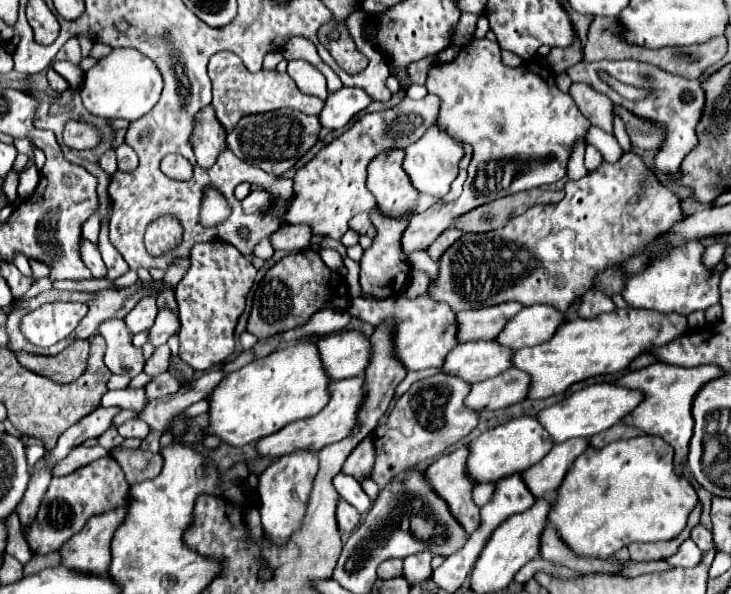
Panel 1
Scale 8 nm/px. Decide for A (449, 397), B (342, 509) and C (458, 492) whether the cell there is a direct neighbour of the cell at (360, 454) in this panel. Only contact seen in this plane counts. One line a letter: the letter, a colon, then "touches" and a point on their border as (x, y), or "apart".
A: touches (374, 457)
B: apart
C: apart

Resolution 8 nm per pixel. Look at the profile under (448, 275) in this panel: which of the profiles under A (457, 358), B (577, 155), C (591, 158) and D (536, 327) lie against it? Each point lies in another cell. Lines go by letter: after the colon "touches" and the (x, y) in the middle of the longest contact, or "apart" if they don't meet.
A: apart
B: touches (579, 178)
C: touches (595, 167)
D: touches (545, 305)

